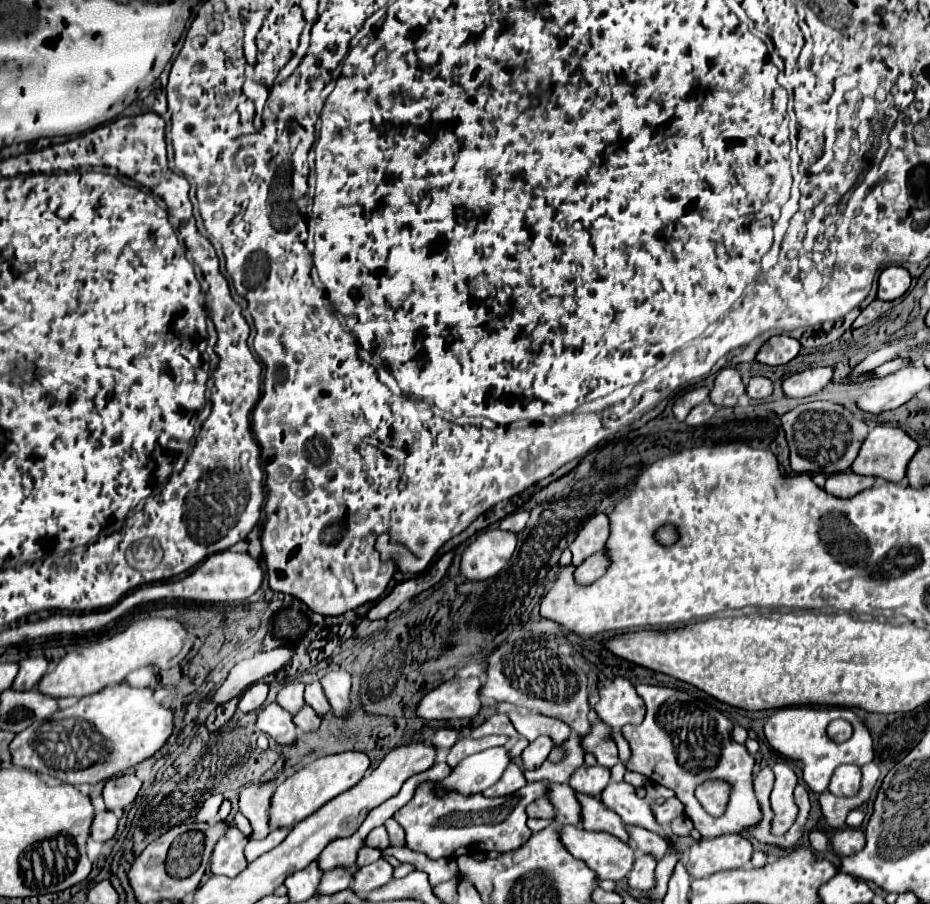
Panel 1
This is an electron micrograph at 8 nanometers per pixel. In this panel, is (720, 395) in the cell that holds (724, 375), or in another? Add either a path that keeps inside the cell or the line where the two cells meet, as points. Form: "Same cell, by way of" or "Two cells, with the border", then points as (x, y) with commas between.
Same cell, by way of (724, 385)

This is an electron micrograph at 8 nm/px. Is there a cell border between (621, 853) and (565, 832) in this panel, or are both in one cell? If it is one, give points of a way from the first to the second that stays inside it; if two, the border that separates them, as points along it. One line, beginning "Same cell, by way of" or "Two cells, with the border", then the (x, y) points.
Same cell, by way of (611, 851)

